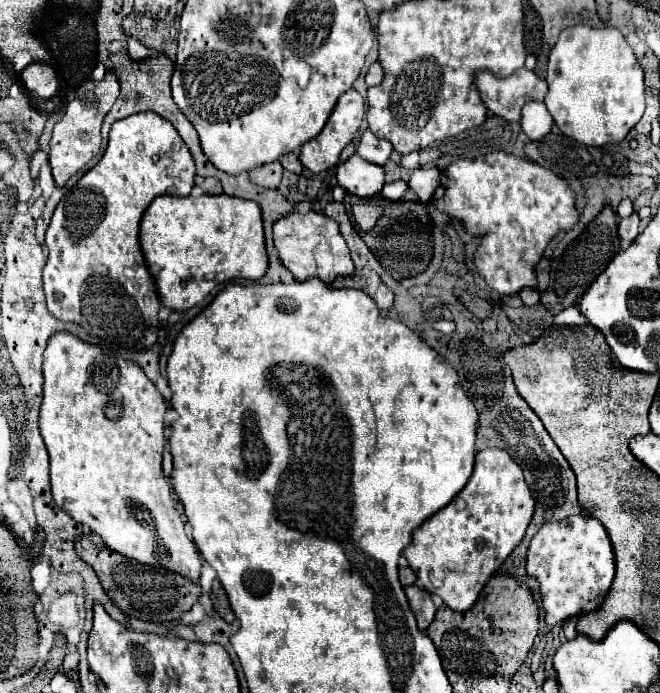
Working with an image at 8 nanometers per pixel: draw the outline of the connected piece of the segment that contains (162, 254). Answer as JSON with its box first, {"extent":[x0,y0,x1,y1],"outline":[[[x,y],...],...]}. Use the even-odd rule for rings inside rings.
{"extent":[140,194,268,312],"outline":[[[226,194],[156,197],[156,200],[146,208],[144,218],[140,222],[140,248],[142,248],[146,266],[156,282],[156,292],[160,294],[162,306],[174,312],[190,310],[192,306],[202,302],[214,286],[226,280],[236,280],[236,278],[260,280],[268,266],[260,206],[252,200],[232,198]]]}

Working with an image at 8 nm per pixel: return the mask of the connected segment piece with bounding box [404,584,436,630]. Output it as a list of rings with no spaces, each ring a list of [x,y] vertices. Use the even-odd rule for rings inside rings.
[[[412,584],[412,586],[406,586],[404,588],[406,596],[408,596],[408,602],[410,602],[410,608],[418,620],[418,628],[420,630],[426,630],[432,620],[434,620],[434,614],[436,614],[436,606],[432,602],[432,596],[430,592],[426,592],[424,588]]]

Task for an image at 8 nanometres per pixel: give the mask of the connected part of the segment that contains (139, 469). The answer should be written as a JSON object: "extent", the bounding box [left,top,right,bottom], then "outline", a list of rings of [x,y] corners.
{"extent":[40,332,202,580],"outline":[[[56,332],[44,352],[42,362],[44,394],[40,406],[40,434],[50,454],[50,484],[54,502],[64,508],[78,524],[88,526],[104,544],[118,554],[140,564],[160,566],[178,572],[190,580],[200,578],[202,558],[184,530],[184,520],[176,510],[178,502],[170,484],[162,476],[164,452],[164,412],[166,402],[144,374],[144,370],[126,358],[118,358],[100,346],[82,342],[70,332]]]}

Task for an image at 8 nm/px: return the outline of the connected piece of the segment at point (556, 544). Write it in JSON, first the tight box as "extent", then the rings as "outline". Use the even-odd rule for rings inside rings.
{"extent":[526,516,616,626],"outline":[[[572,516],[558,522],[546,522],[530,540],[528,554],[526,554],[526,572],[528,576],[536,578],[540,584],[542,594],[542,606],[544,606],[544,622],[546,626],[562,624],[568,618],[576,618],[582,614],[588,614],[592,610],[598,610],[612,586],[616,562],[614,562],[614,548],[608,538],[608,532],[600,520],[594,516]]]}

